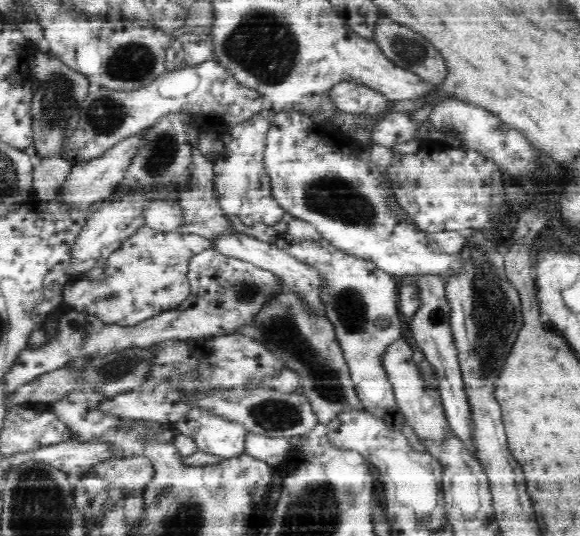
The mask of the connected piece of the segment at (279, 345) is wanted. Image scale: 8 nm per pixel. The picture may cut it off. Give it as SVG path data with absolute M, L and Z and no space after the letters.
M287 287L277 302L259 313L254 326L243 327L240 332L254 337L280 355L288 363L289 369L301 372L302 385L299 389L307 393L319 424L326 426L341 414L364 410L333 324L323 321L323 318L312 317L307 310L300 309L295 295L291 294Z

